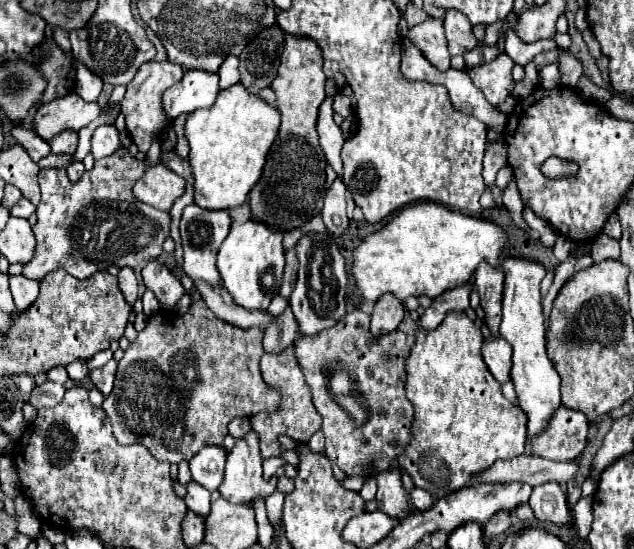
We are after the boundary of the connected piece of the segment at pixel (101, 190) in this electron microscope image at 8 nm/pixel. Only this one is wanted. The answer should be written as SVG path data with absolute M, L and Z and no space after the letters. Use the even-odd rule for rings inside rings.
M120 148L112 156L96 160L94 168L90 172L84 172L82 178L72 184L66 176L66 169L44 168L40 170L38 182L42 190L42 200L36 208L38 222L32 228L36 236L36 258L28 262L28 266L22 268L22 276L30 280L42 280L48 272L52 270L66 270L74 278L88 278L98 270L106 270L108 266L118 266L118 268L136 268L138 264L150 262L152 258L158 258L162 254L162 244L170 236L170 214L156 210L148 204L138 204L132 196L132 186L134 182L146 172L146 164L142 160L137 160L128 150ZM124 216L128 216L128 224L120 224Z

